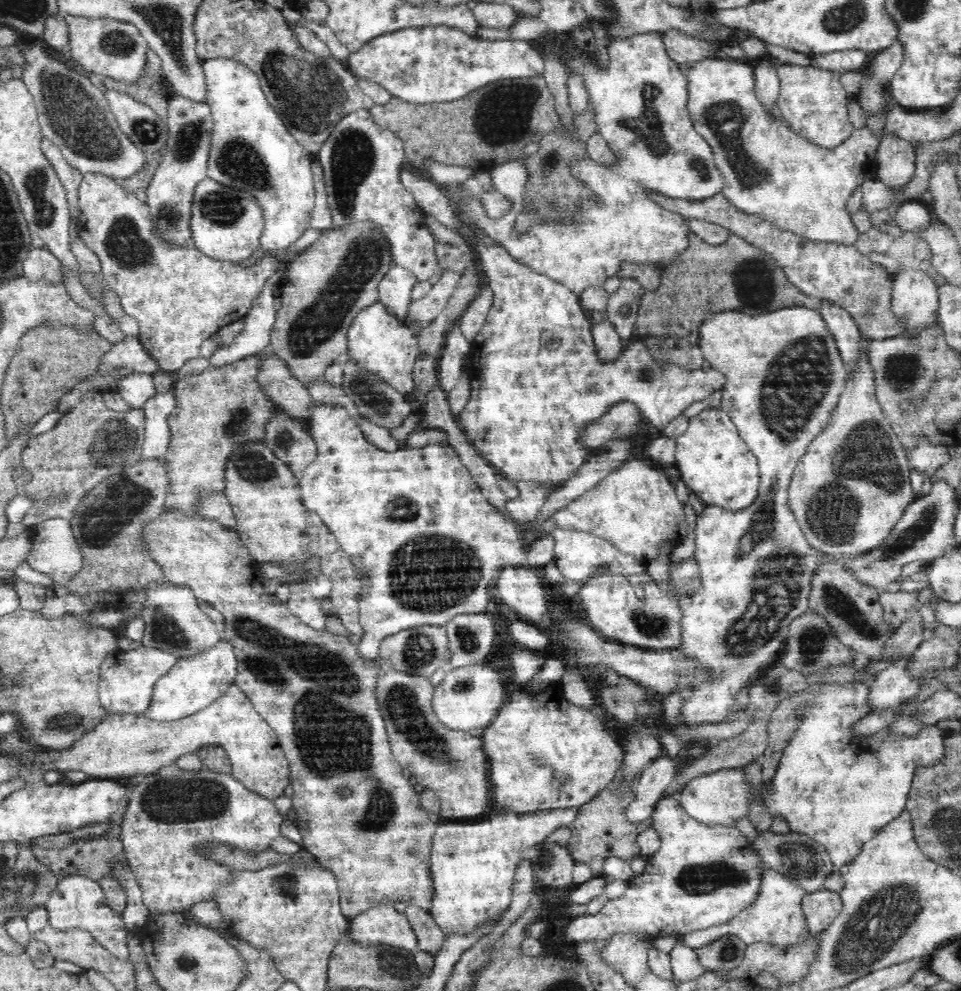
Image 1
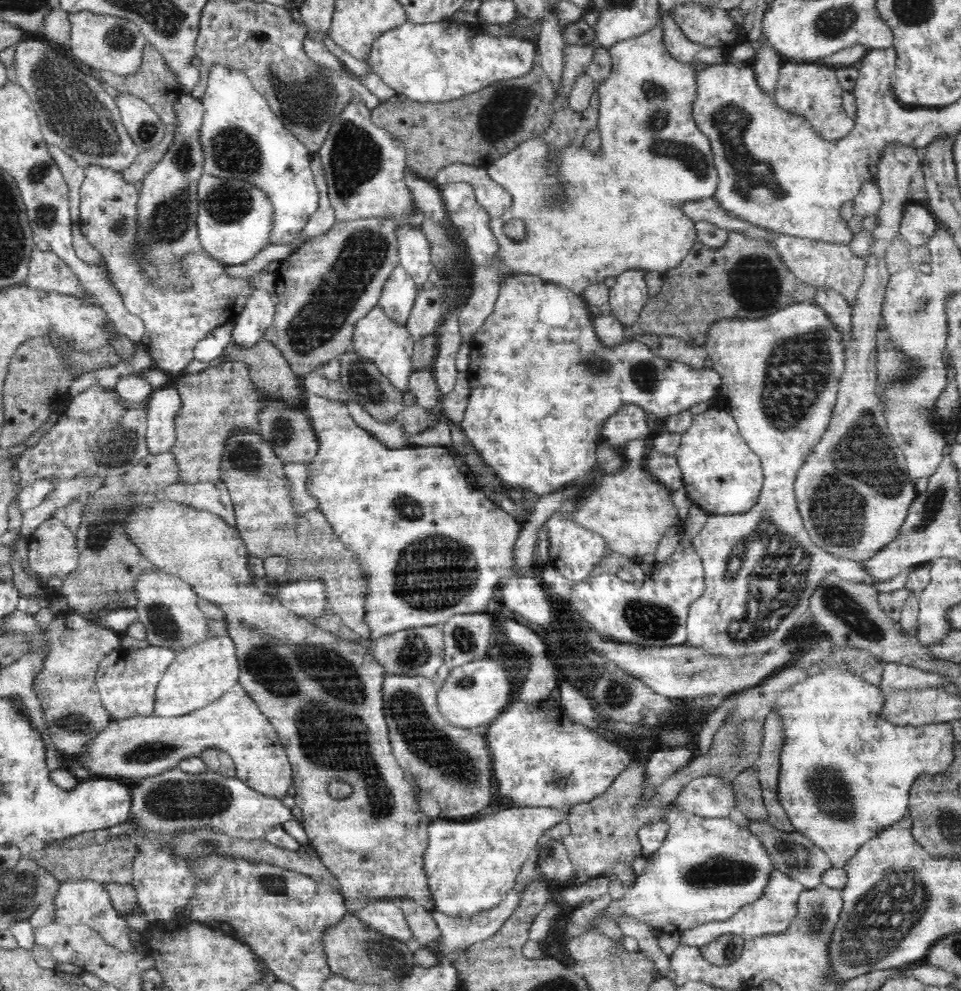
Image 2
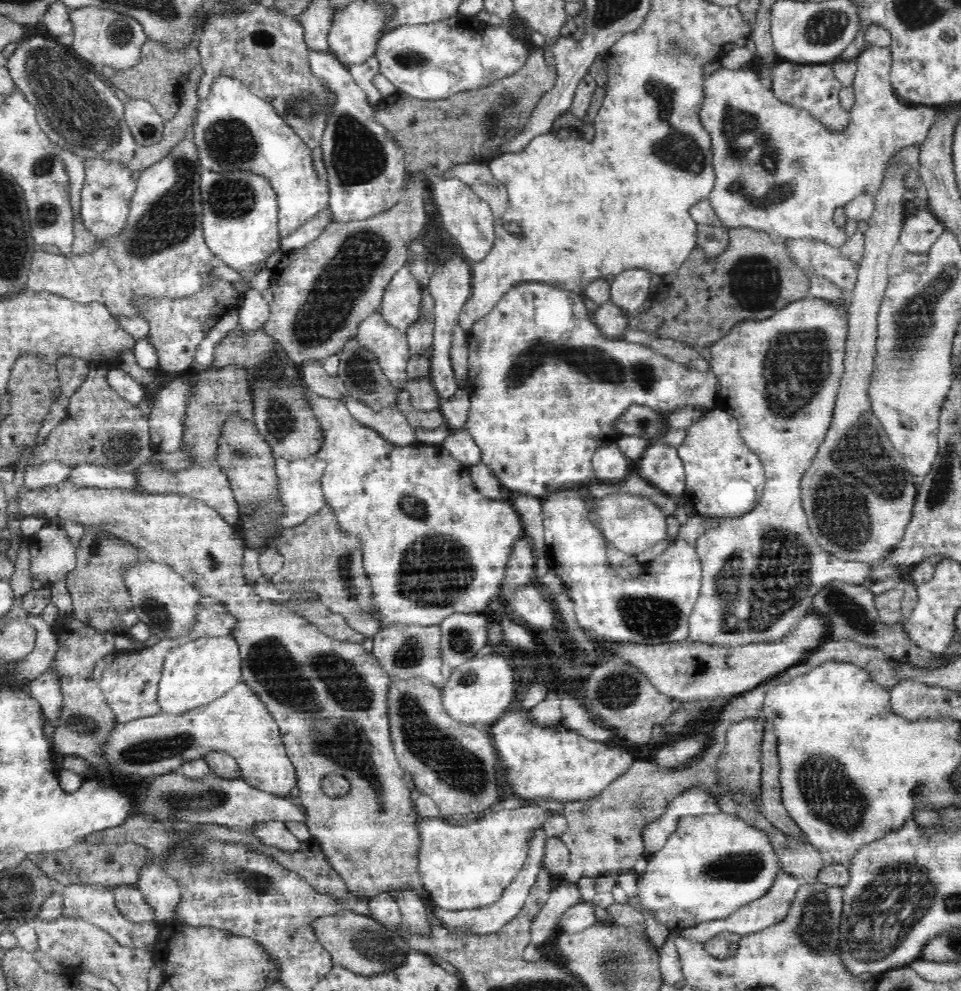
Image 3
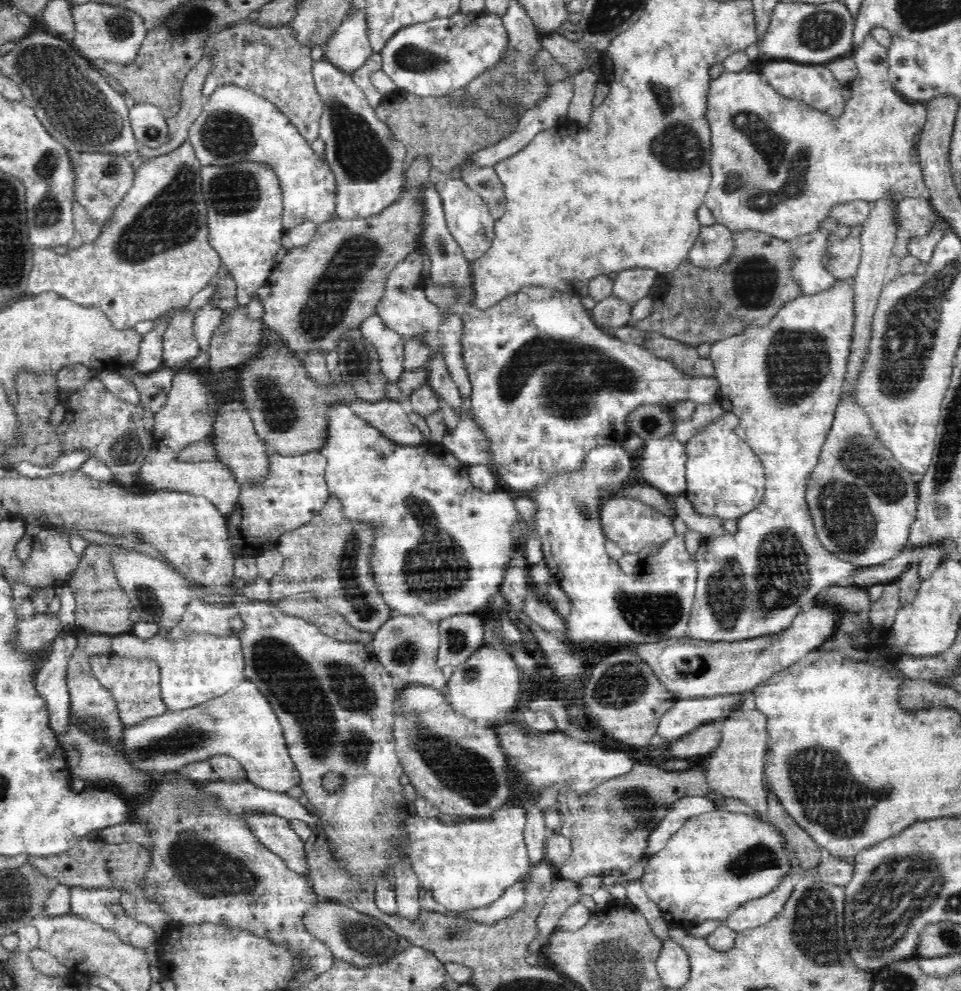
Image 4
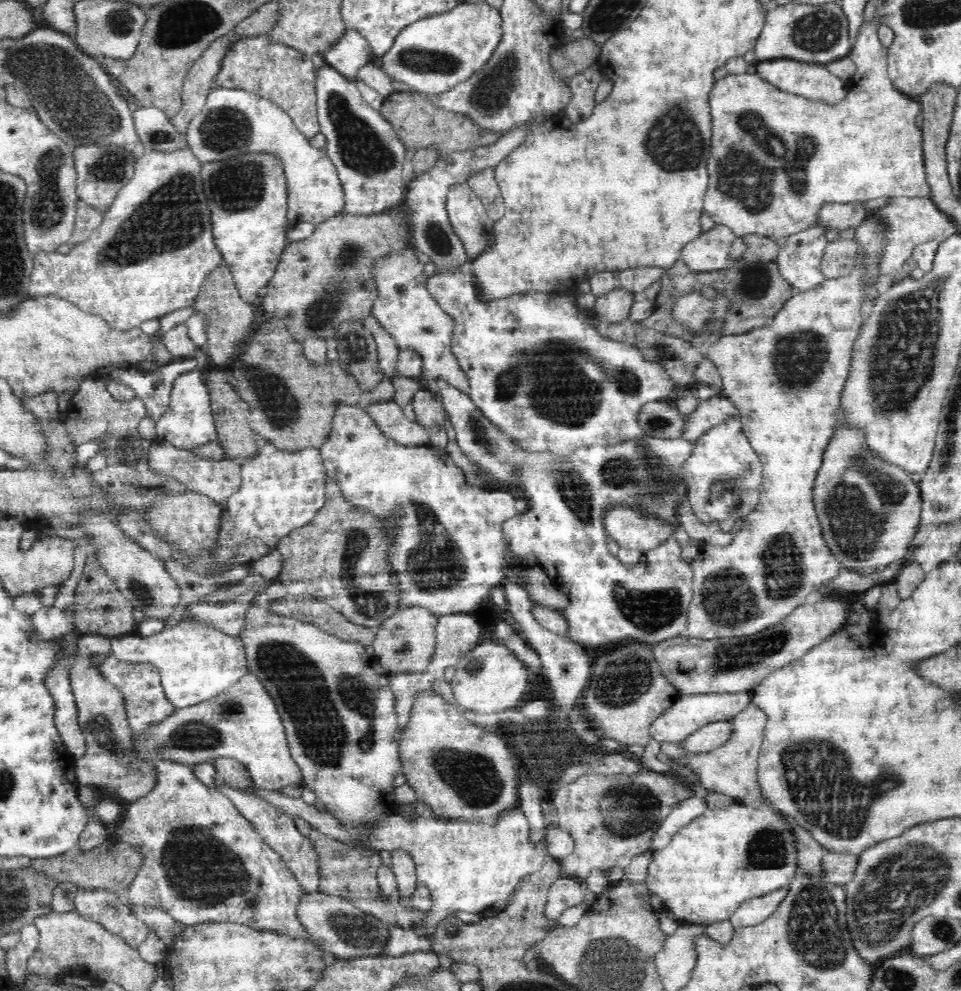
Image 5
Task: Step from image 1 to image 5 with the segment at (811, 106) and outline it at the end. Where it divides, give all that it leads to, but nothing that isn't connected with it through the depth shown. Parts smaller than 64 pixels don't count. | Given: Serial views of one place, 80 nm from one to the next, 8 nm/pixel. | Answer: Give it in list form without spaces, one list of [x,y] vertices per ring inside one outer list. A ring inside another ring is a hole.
[[[780,58],[759,61],[756,62],[756,66],[756,72],[761,76],[761,79],[773,84],[782,92],[794,93],[814,102],[822,101],[830,106],[840,104],[847,96],[849,83],[834,76],[834,73],[830,72],[825,64]]]

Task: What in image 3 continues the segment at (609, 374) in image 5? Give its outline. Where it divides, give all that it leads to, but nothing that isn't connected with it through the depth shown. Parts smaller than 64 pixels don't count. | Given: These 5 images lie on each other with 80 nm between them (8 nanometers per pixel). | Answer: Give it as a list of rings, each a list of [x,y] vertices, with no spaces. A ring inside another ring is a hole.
[[[440,178],[438,182],[430,184],[429,189],[433,193],[443,226],[462,248],[464,258],[470,263],[484,260],[495,244],[495,218],[488,203],[481,200],[468,185],[456,178]],[[522,282],[514,285],[492,309],[490,314],[482,316],[468,332],[469,372],[466,388],[470,393],[470,408],[465,429],[480,447],[481,461],[492,470],[499,479],[504,492],[515,491],[538,498],[561,487],[588,482],[592,479],[592,458],[597,448],[606,443],[616,442],[614,424],[629,406],[640,405],[650,407],[656,412],[668,414],[684,406],[704,406],[716,408],[720,380],[714,372],[698,372],[690,370],[683,364],[674,362],[643,344],[632,343],[624,339],[608,340],[593,321],[592,313],[584,305],[584,295],[572,296],[571,292],[546,283]]]

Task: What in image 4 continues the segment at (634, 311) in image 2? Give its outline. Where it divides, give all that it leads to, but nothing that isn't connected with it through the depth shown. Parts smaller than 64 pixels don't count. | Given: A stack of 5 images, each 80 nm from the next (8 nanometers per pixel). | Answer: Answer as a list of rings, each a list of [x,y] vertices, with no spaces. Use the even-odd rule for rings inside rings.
[[[632,268],[618,272],[613,280],[612,295],[634,306],[638,300],[650,295],[650,288],[660,274],[650,268]]]

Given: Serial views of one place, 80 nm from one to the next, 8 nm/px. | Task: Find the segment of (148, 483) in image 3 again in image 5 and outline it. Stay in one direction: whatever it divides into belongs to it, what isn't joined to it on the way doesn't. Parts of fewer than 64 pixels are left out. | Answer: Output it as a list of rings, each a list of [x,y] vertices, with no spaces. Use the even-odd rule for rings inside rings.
[[[153,442],[149,448],[148,464],[154,473],[167,474],[173,476],[178,482],[185,484],[188,491],[196,494],[203,494],[215,500],[224,509],[226,500],[238,492],[241,484],[241,465],[235,460],[210,460],[205,456],[197,456],[193,451],[176,448],[171,444]]]

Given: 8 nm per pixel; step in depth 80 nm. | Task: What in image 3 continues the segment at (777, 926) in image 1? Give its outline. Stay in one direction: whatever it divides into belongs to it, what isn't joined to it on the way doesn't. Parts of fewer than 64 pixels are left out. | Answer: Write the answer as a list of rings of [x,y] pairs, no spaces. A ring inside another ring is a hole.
[[[780,869],[770,887],[770,890],[766,892],[762,898],[754,900],[748,904],[742,905],[736,912],[733,912],[730,916],[727,916],[722,920],[710,920],[708,922],[701,922],[696,926],[684,929],[681,931],[681,935],[686,940],[693,940],[703,944],[712,939],[720,932],[728,931],[739,934],[741,937],[748,934],[754,934],[754,932],[760,932],[764,928],[772,926],[772,924],[780,924],[786,916],[788,916],[788,910],[790,910],[790,904],[796,896],[798,888],[800,888],[801,879],[798,879],[787,872]]]

